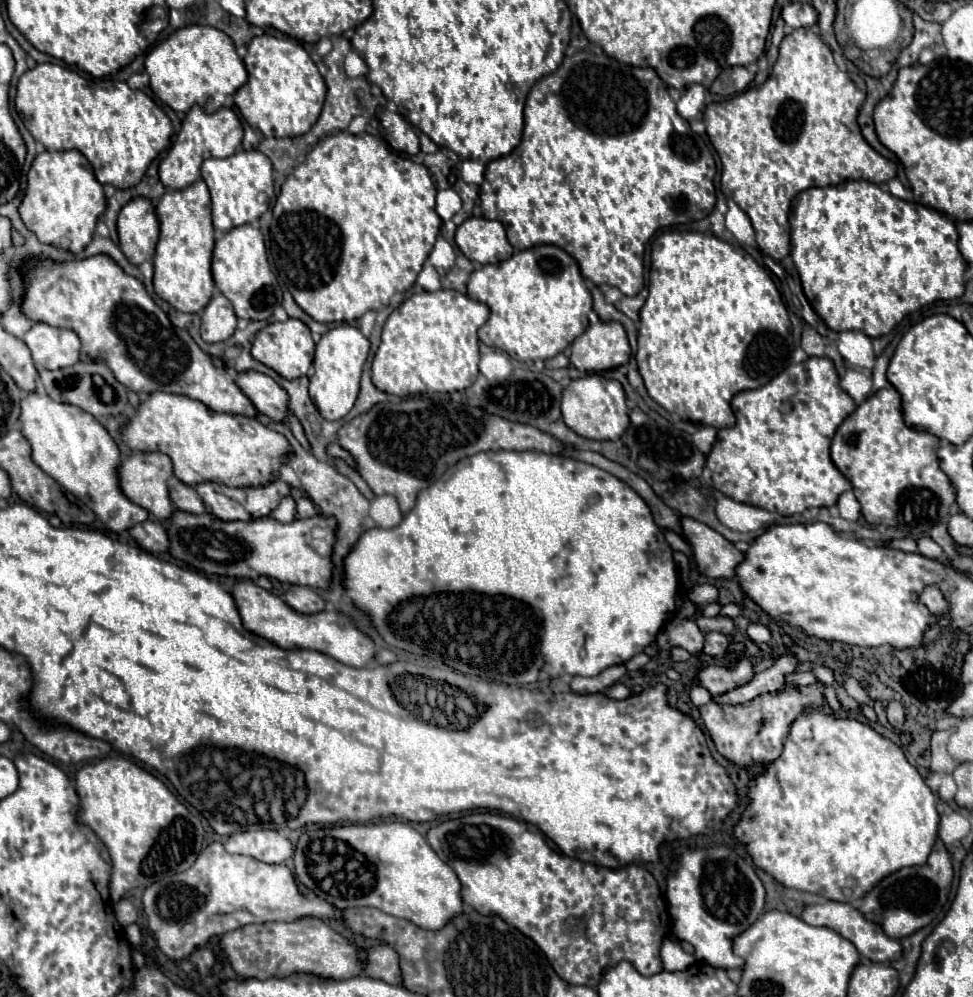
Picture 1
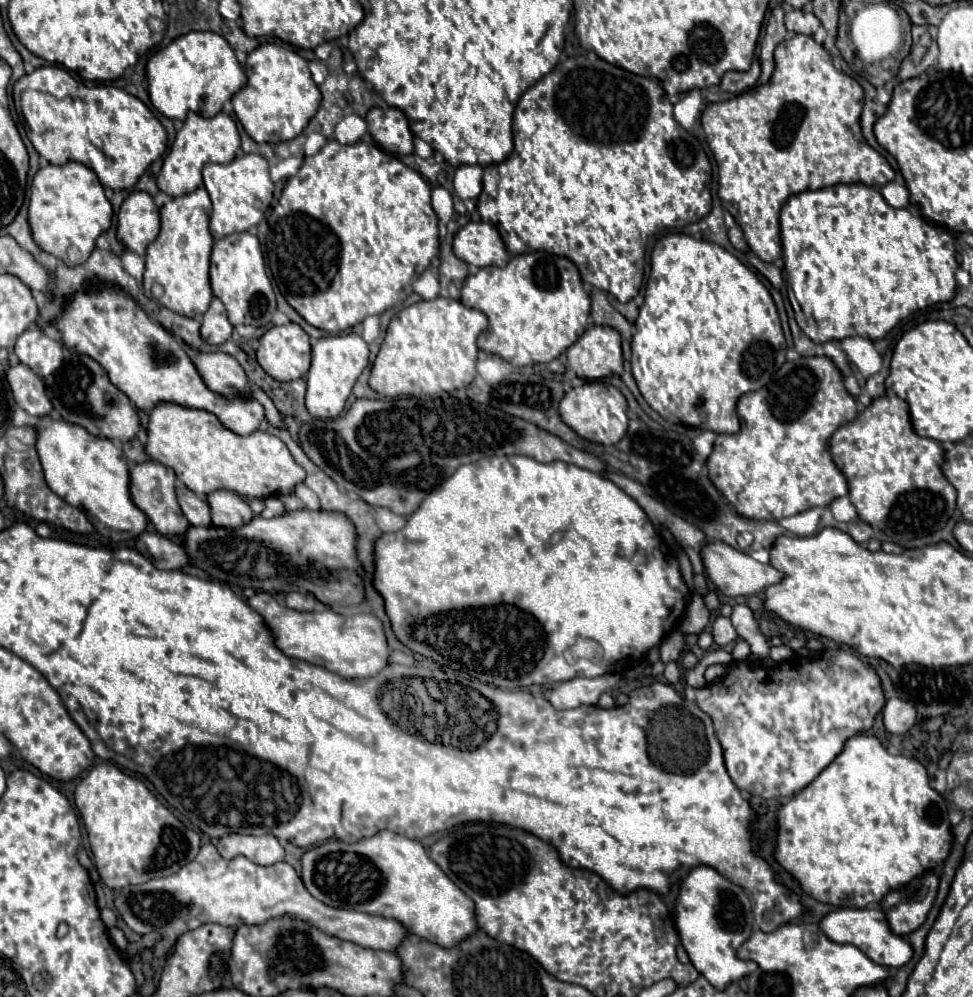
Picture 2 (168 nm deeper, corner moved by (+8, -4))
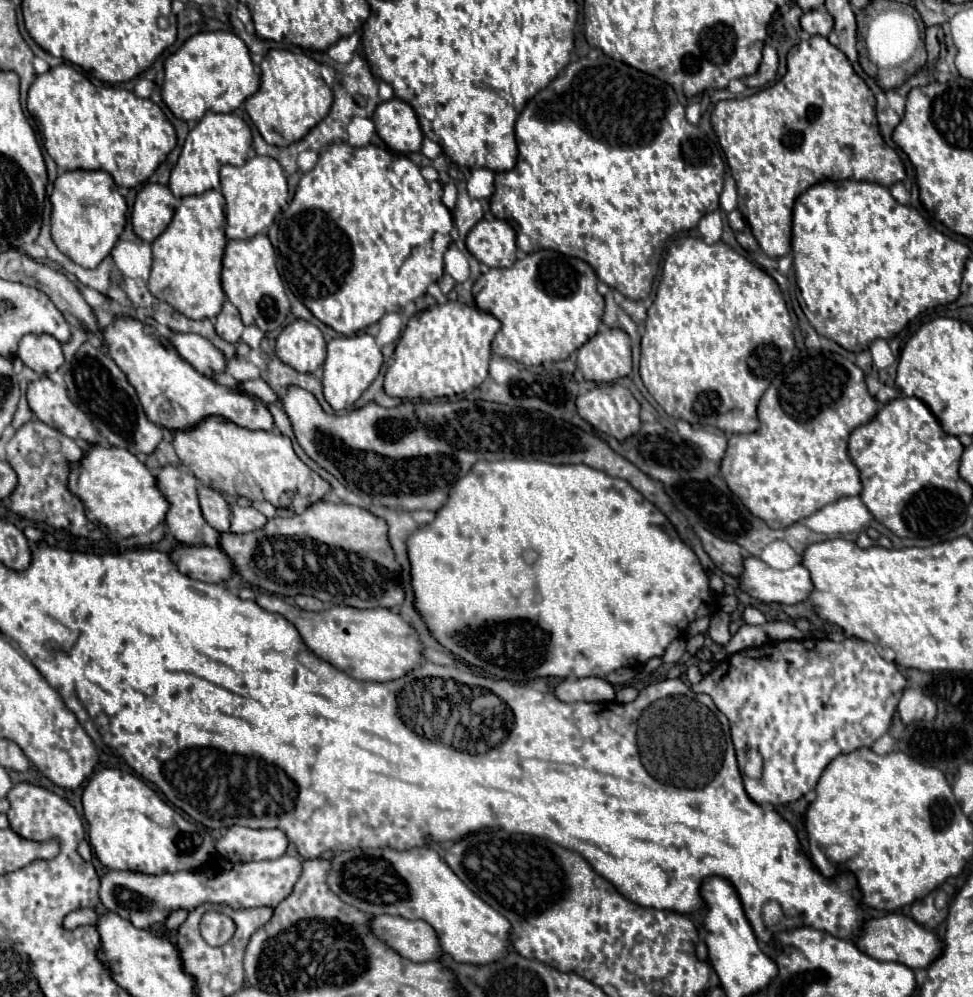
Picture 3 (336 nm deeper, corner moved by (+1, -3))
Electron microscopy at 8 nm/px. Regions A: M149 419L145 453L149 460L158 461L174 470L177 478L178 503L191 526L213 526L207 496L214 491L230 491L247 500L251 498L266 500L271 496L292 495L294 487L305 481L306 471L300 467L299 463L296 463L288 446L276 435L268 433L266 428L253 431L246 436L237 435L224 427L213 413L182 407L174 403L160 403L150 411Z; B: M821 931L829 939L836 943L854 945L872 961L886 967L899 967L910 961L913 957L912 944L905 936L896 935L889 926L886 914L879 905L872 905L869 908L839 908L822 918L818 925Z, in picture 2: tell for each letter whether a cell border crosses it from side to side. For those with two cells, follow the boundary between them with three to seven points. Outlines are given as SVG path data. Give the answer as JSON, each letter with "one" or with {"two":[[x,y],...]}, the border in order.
{"A":{"two":[[177,480],[181,480],[198,494],[206,496]]},"B":"one"}

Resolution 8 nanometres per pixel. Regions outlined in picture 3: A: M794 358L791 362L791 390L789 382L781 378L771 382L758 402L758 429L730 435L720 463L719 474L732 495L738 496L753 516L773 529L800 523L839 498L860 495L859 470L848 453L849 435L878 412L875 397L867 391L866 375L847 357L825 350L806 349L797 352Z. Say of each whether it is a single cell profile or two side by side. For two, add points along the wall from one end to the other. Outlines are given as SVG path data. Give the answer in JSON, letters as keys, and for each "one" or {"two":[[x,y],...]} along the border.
{"A":"one"}

